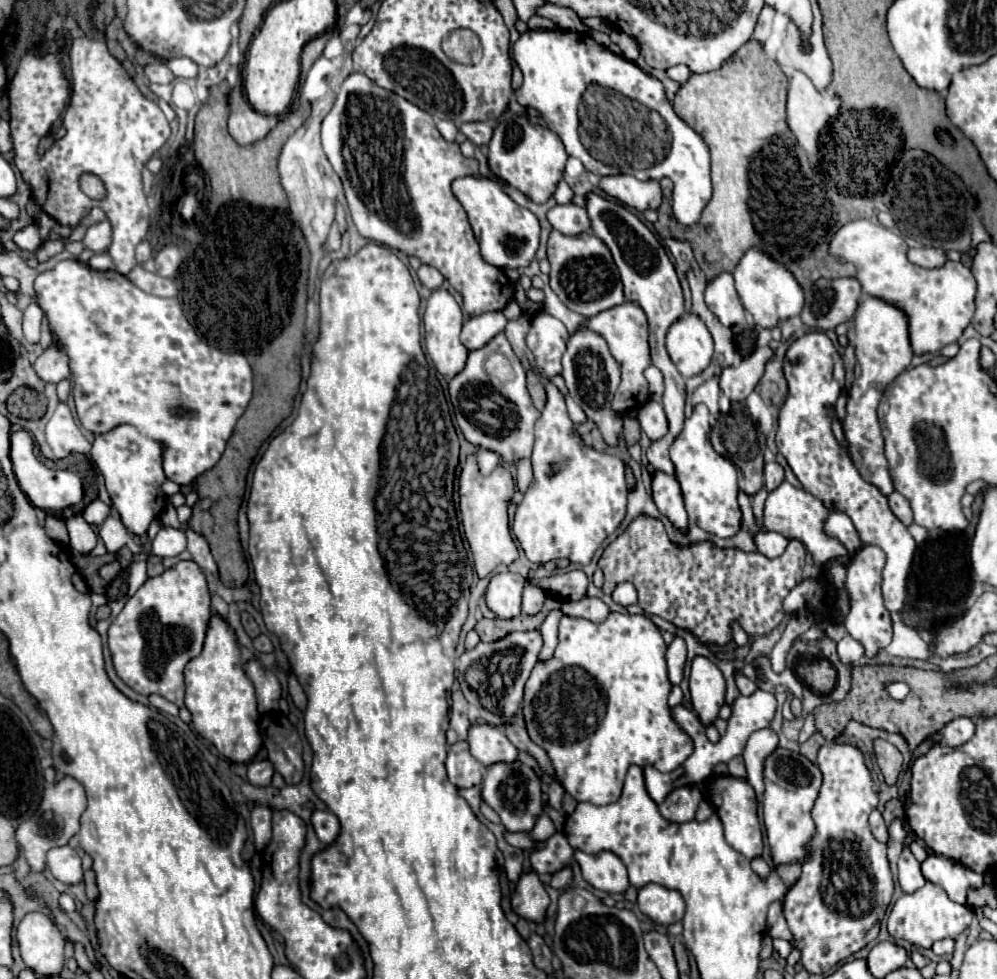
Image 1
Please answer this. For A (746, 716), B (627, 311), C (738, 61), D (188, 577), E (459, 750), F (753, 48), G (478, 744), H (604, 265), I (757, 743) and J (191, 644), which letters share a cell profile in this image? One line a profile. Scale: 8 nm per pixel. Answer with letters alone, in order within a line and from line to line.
A
B
C F
D J
E
G
H
I

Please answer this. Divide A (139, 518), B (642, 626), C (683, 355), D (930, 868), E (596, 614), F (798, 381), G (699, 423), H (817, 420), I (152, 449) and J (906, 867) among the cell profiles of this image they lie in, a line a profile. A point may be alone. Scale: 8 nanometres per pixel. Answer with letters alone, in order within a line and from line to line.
A I
B
C
D
E
F H
G
J

